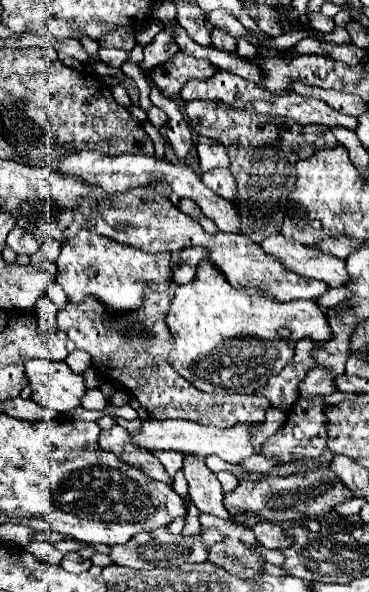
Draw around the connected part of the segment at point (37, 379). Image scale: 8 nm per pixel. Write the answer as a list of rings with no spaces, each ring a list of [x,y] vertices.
[[[26,361],[24,373],[32,387],[30,399],[58,413],[78,407],[86,391],[82,375],[76,375],[64,361]]]

